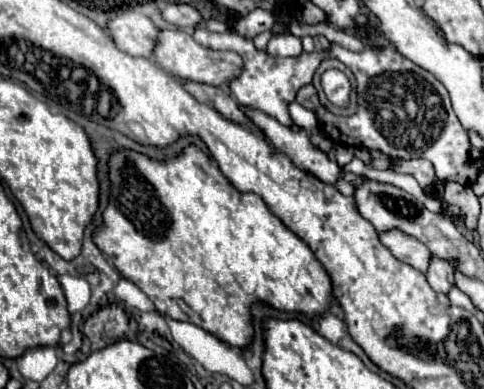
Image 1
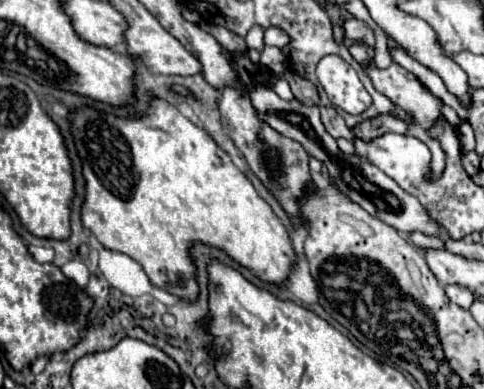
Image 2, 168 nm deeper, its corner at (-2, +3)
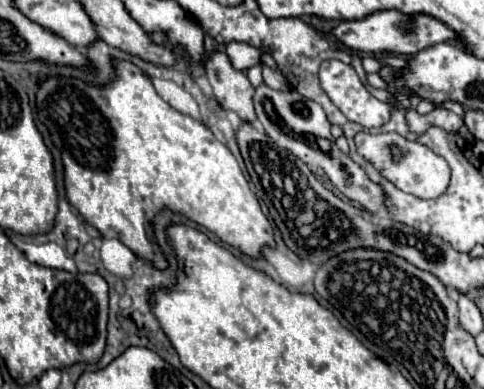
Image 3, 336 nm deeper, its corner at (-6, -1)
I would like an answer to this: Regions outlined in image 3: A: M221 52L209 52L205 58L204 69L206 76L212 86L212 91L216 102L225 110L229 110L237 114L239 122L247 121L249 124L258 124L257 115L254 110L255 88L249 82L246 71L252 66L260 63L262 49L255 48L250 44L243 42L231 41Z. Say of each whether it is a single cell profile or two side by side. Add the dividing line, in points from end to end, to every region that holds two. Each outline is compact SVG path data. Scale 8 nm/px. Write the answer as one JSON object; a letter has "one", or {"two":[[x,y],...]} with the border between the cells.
{"A":{"two":[[224,49],[227,59],[237,69],[245,72]]}}

